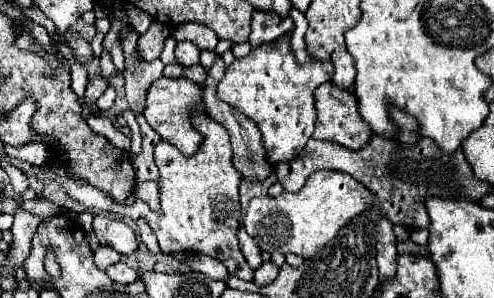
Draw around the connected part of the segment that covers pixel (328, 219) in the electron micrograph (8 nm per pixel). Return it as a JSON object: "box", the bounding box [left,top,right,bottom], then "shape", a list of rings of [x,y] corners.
{"box":[243,170,373,258],"shape":[[[319,170],[311,174],[305,186],[291,194],[283,192],[277,198],[259,196],[249,202],[243,228],[257,242],[263,252],[281,252],[281,254],[299,254],[303,258],[313,258],[333,236],[345,226],[353,216],[367,210],[373,194],[361,186],[355,178],[345,172],[327,172]]]}

